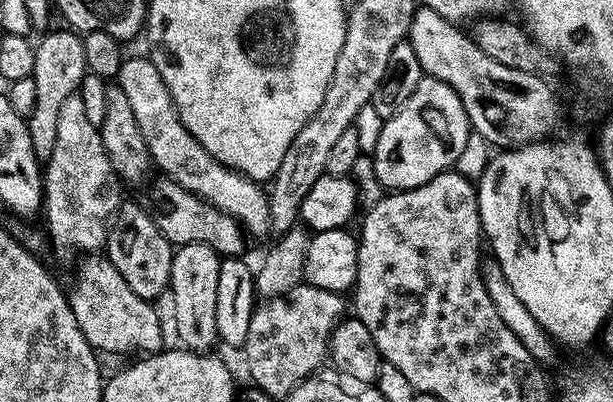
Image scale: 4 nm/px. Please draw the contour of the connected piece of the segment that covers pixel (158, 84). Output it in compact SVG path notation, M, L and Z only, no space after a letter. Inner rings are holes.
M145 55L134 56L131 60L130 57L123 59L116 77L116 83L120 86L120 90L124 90L124 95L128 97L128 102L131 104L136 117L136 126L140 126L140 134L144 134L144 142L150 151L151 161L156 165L157 171L158 168L162 171L159 173L163 177L175 180L192 194L196 194L202 200L206 200L212 206L219 208L224 214L231 216L242 225L251 237L262 236L265 232L271 231L270 201L263 185L250 180L241 172L233 172L230 168L224 167L220 161L212 158L212 154L208 154L208 150L204 150L204 146L200 146L200 142L196 142L196 138L192 138L192 134L188 134L188 130L180 122L172 98L168 94L168 86L164 86L164 78L160 78L160 70L156 70L153 62Z

